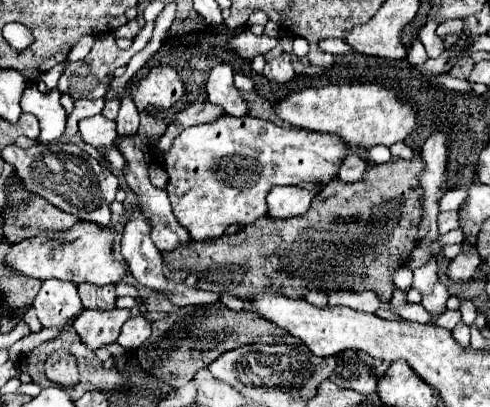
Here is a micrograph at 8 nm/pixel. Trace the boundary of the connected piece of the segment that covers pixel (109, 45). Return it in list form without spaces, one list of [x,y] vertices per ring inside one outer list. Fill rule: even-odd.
[[[146,23],[144,25],[144,31],[140,31],[140,35],[134,39],[134,45],[130,49],[126,49],[126,51],[122,51],[122,49],[116,47],[116,39],[112,35],[98,37],[96,43],[94,43],[94,47],[92,47],[92,51],[88,53],[88,57],[84,61],[76,61],[76,63],[70,63],[66,67],[66,71],[64,71],[66,81],[62,81],[62,77],[60,77],[58,91],[62,95],[64,93],[70,95],[74,101],[78,101],[78,99],[100,99],[100,97],[104,97],[106,91],[108,91],[108,87],[110,87],[110,81],[114,79],[114,71],[118,67],[126,65],[132,59],[134,53],[138,53],[140,49],[144,49],[144,45],[148,43],[148,39],[152,35],[152,27],[154,27],[154,23]]]

